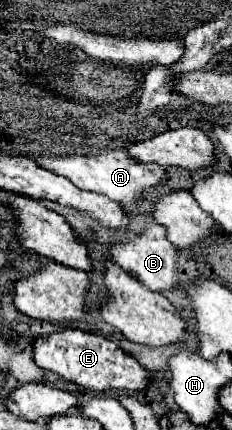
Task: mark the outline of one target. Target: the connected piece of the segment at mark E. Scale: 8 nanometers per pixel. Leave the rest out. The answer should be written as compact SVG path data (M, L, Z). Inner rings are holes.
M60 330L34 342L34 360L40 368L60 374L64 380L74 382L92 392L106 392L110 388L124 388L142 392L150 386L152 374L130 354L126 354L116 342L82 330Z

